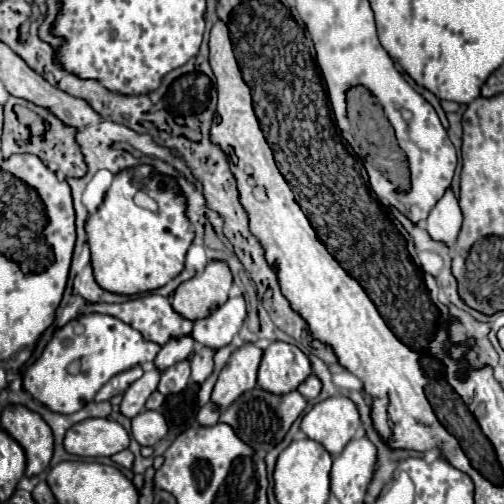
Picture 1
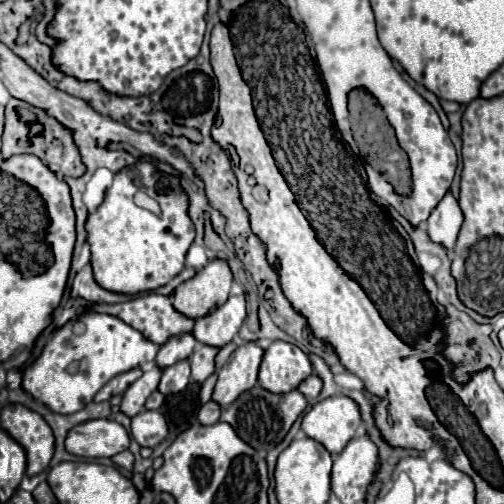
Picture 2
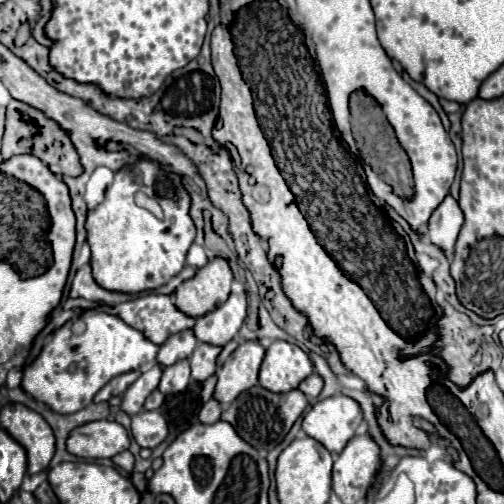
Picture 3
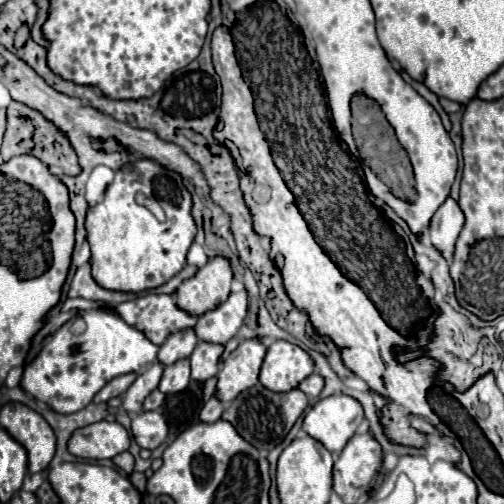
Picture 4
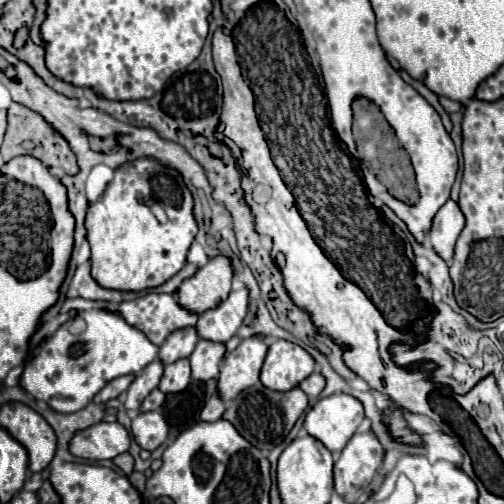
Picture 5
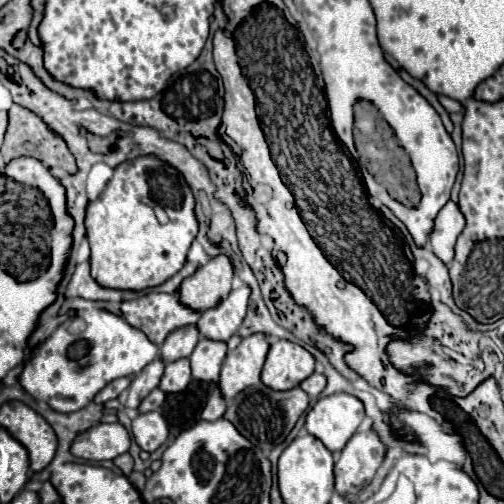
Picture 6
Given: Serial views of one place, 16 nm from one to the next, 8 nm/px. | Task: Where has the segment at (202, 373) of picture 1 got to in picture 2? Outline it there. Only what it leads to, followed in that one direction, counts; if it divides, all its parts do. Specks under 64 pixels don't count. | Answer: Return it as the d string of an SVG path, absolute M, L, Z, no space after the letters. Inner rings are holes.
M198 344L194 348L194 354L190 356L190 366L192 366L192 380L204 382L208 376L214 374L216 370L216 354L220 350L208 344Z

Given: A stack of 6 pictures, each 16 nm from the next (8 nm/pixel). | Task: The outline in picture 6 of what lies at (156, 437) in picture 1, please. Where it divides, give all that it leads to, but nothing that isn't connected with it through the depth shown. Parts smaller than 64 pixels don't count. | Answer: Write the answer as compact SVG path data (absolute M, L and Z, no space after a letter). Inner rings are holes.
M146 412L146 414L138 414L132 420L132 434L136 444L146 450L146 452L154 452L158 450L166 438L168 438L168 424L162 418L160 412Z

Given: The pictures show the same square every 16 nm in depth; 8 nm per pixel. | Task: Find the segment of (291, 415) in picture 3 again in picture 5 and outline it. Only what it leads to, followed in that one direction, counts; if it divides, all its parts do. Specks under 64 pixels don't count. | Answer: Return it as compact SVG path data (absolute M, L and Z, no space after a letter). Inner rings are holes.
M256 384L252 388L246 388L232 402L226 404L224 418L232 422L234 428L256 448L270 452L288 436L288 432L292 430L292 426L306 408L308 408L308 396L300 388L292 388L288 392L274 392L264 384Z

